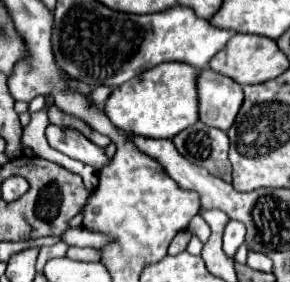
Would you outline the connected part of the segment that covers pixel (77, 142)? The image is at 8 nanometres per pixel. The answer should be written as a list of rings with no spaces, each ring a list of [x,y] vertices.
[[[48,125],[46,139],[48,139],[48,143],[50,143],[52,149],[58,149],[64,155],[68,155],[72,159],[78,159],[82,163],[88,163],[96,171],[102,169],[106,163],[110,163],[110,159],[106,157],[106,151],[102,147],[98,147],[98,145],[92,145],[92,141],[88,141],[76,129]]]

